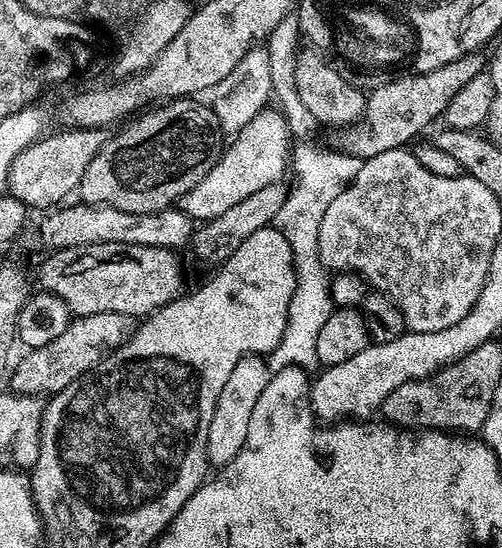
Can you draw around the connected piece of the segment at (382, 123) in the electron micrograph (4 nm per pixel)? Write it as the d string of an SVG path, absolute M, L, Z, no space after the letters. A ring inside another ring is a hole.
M471 52L435 70L409 72L405 76L383 83L366 95L364 120L342 127L338 131L339 140L335 143L336 147L347 155L364 160L383 154L386 150L408 145L408 141L414 141L419 136L417 134L438 115L440 117L446 113L449 102L458 90L485 70L485 58L483 62L482 56L482 53Z

